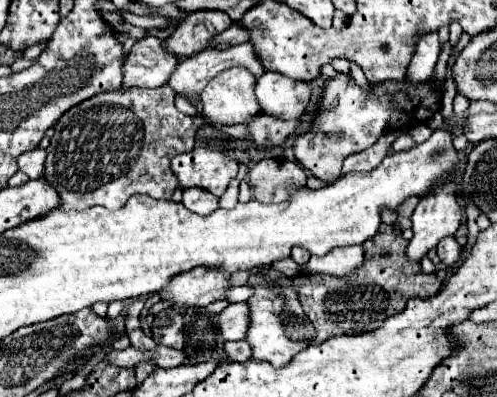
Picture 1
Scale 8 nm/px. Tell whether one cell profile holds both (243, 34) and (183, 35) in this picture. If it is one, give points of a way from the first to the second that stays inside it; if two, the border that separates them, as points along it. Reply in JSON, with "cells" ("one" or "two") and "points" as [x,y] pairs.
{"cells":"two","points":[[211,47],[212,40],[217,35],[223,33],[223,31],[226,31],[234,22]]}

